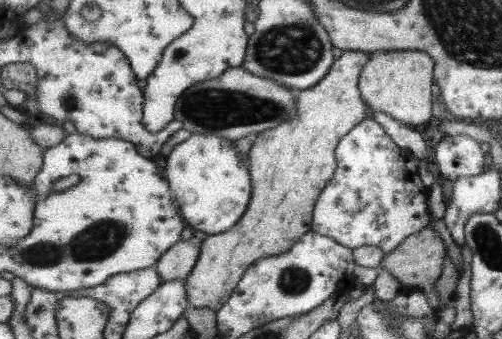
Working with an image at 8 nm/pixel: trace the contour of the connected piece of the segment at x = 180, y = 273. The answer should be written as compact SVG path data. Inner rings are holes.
M180 240L165 251L155 266L162 283L186 280L197 263L199 252L200 247L196 242L184 240Z

